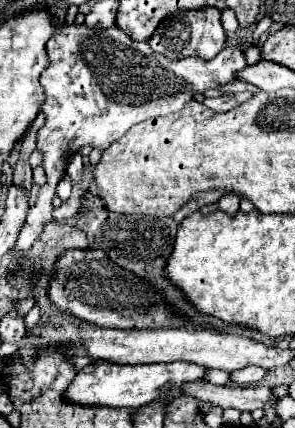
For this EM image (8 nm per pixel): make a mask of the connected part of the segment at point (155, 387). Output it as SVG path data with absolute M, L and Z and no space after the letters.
M97 360L75 374L75 380L63 392L63 400L77 406L109 406L109 408L139 408L161 396L181 396L183 382L203 380L205 368L189 362L167 362L167 364L135 364L121 366L107 360Z

